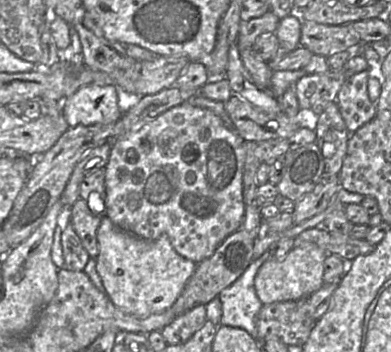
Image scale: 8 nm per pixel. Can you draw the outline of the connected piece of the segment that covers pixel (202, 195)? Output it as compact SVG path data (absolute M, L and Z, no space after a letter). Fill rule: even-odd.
M185 101L161 113L138 130L131 131L111 143L109 159L104 167L106 217L110 218L122 230L142 239L155 240L162 235L166 235L172 247L179 255L198 264L203 259L211 256L227 236L242 228L245 214L245 203L243 200L244 163L245 140L236 130L227 128L223 121L210 110L194 106Z

